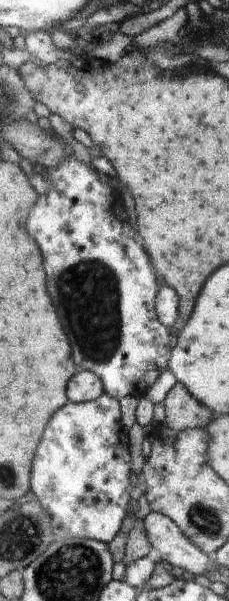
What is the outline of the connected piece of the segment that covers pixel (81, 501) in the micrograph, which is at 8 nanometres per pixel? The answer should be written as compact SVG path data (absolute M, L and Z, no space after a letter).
M103 394L97 400L87 401L86 403L74 403L68 401L64 405L64 409L60 409L60 413L56 413L56 421L52 421L52 425L48 425L48 433L44 433L44 445L40 445L40 453L36 456L36 473L31 473L31 491L36 499L40 501L40 505L44 507L44 511L52 517L52 533L55 539L58 538L88 538L91 540L101 541L109 544L118 535L120 525L126 519L126 509L128 509L128 501L130 501L130 451L128 451L128 435L124 431L122 425L122 417L120 417L120 405L116 398Z

